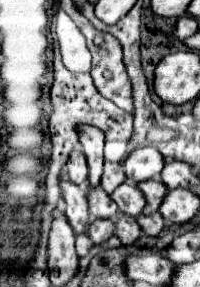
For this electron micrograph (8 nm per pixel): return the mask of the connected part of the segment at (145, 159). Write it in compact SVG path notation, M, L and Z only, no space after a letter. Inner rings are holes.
M139 148L133 150L123 162L125 174L131 182L143 182L151 178L159 178L165 162L157 148Z

